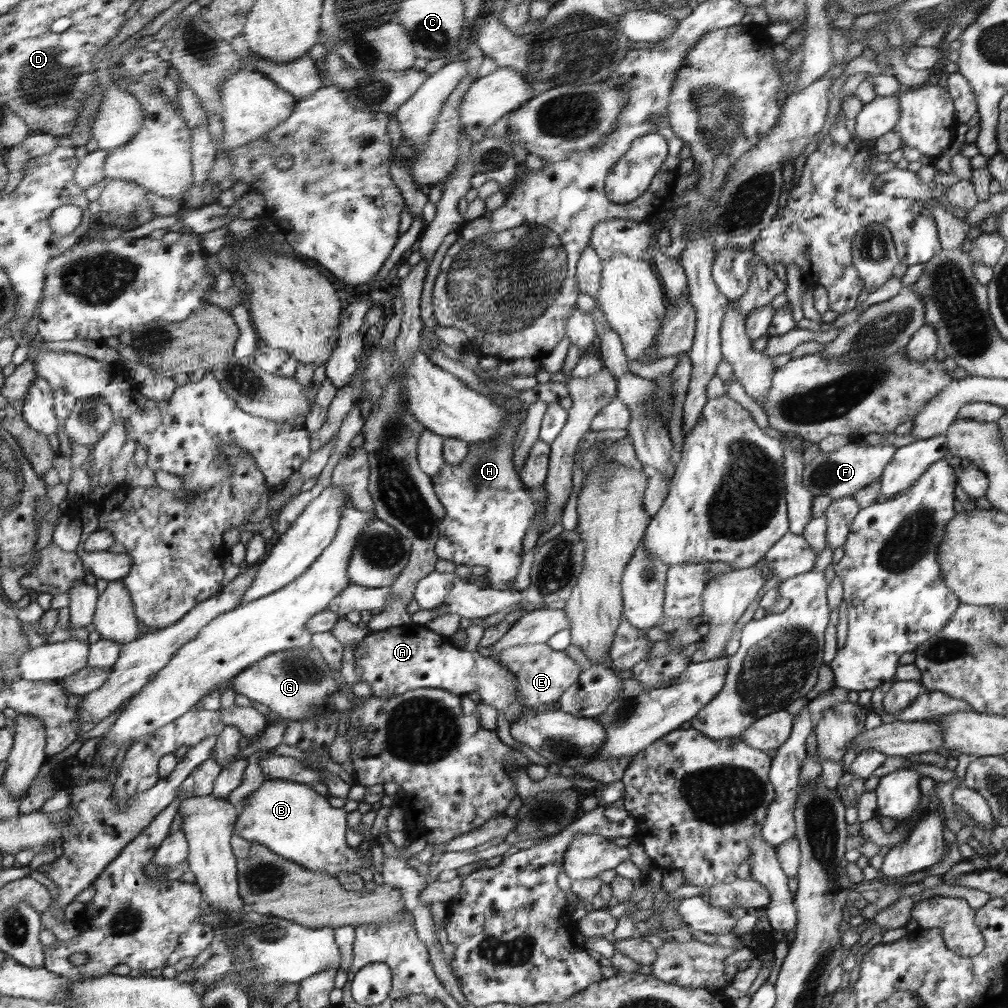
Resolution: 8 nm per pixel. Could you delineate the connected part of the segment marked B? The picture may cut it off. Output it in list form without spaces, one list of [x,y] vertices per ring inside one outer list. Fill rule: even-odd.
[[[264,780],[264,784],[254,790],[247,798],[246,805],[240,810],[240,815],[235,823],[235,835],[256,842],[272,849],[272,852],[280,856],[288,857],[296,861],[310,871],[322,871],[332,876],[340,874],[340,871],[358,873],[360,868],[368,868],[365,862],[368,856],[362,854],[360,847],[351,847],[345,838],[347,826],[347,812],[344,808],[332,808],[324,796],[317,794],[310,785],[297,784],[288,780]]]

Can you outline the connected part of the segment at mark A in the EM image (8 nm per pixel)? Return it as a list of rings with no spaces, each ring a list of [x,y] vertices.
[[[410,622],[371,631],[356,646],[353,655],[357,671],[362,671],[360,682],[368,682],[372,695],[377,697],[388,698],[423,688],[447,689],[461,696],[476,692],[481,696],[480,702],[502,711],[510,724],[525,710],[516,694],[516,678],[508,668],[477,650],[460,649],[451,643],[450,637],[442,636],[423,625]]]

